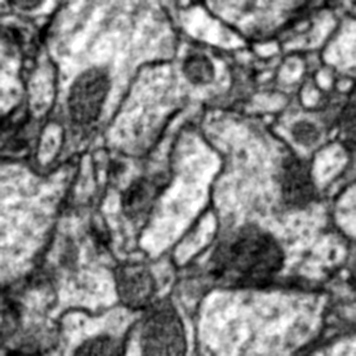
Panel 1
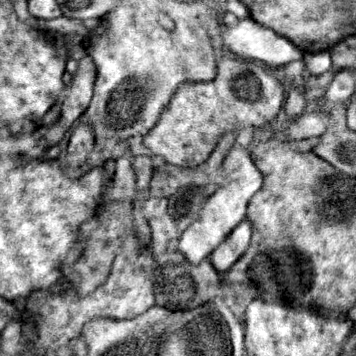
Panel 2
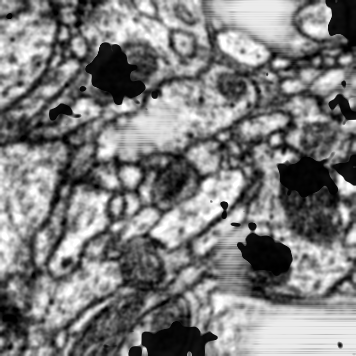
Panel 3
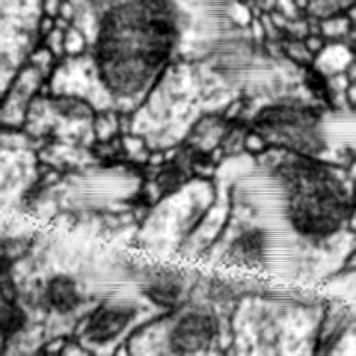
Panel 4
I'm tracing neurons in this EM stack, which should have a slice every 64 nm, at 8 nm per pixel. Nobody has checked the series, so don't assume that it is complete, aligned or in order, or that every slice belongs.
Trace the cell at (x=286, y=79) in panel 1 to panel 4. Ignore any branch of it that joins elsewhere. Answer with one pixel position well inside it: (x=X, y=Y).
(x=337, y=55)

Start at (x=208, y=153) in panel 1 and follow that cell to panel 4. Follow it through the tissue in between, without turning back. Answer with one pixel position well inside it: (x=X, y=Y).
(x=167, y=223)

